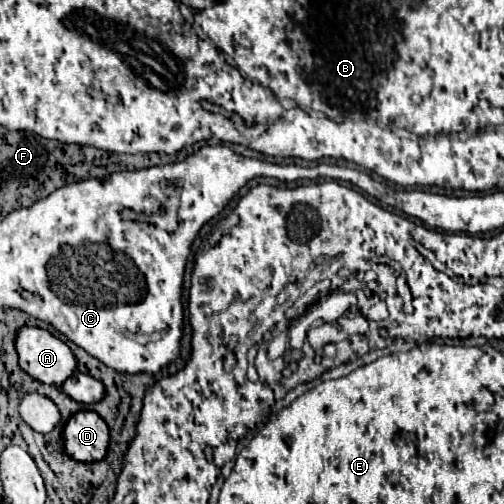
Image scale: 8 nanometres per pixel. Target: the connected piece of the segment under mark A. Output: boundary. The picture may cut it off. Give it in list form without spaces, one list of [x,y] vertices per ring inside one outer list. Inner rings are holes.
[[[22,328],[16,338],[20,368],[42,384],[62,386],[78,368],[78,362],[60,338],[42,328]]]

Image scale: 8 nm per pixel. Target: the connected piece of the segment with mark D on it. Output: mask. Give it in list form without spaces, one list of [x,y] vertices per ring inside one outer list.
[[[92,410],[76,412],[64,426],[64,446],[78,462],[98,462],[110,444],[108,424]]]

